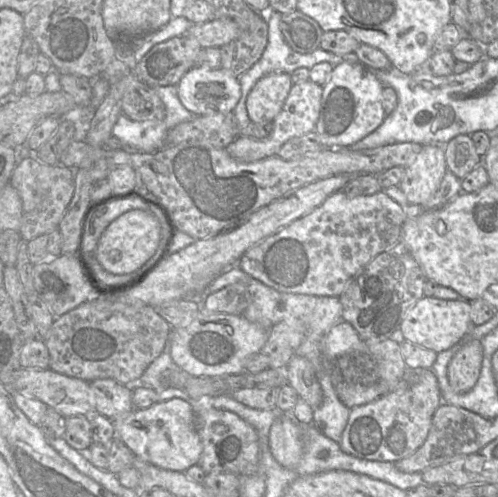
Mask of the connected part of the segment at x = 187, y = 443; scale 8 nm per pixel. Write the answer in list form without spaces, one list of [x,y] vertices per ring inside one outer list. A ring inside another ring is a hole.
[[[172,398],[145,409],[133,409],[126,415],[114,418],[112,423],[116,437],[122,440],[136,458],[162,469],[185,473],[188,468],[198,464],[202,453],[202,444],[196,431],[195,416],[196,412],[189,403],[180,398]]]

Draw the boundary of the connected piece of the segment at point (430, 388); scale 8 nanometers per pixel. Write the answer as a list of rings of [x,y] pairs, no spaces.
[[[408,368],[395,391],[350,409],[340,448],[354,457],[373,461],[395,463],[410,457],[426,441],[432,417],[442,403],[438,380],[432,368]]]

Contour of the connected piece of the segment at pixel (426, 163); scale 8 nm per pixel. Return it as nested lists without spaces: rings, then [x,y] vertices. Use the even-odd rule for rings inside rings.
[[[423,145],[417,159],[405,168],[399,187],[410,204],[421,205],[437,192],[447,169],[443,146]]]

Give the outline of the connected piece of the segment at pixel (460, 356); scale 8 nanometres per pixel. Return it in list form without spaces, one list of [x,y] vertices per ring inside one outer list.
[[[471,340],[455,353],[448,366],[448,380],[457,394],[466,394],[476,385],[482,368],[481,340]]]

